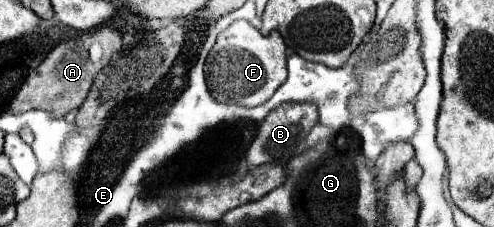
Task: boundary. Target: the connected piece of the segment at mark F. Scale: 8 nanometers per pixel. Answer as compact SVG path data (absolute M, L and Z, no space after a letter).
M234 21L218 35L208 53L204 73L206 85L216 101L242 107L262 105L286 81L286 45L276 31L262 35L248 21Z

